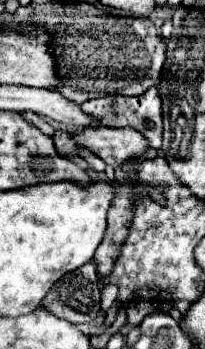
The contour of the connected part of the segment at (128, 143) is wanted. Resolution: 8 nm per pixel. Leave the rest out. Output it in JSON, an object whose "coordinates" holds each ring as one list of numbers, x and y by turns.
{"coordinates":[[89,127,79,135,73,135,77,145,87,147,91,153,101,157,107,165,117,167,125,159,143,157,149,151,149,141,131,127,121,129,95,129]]}

